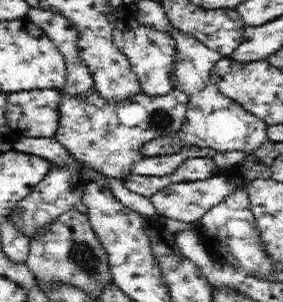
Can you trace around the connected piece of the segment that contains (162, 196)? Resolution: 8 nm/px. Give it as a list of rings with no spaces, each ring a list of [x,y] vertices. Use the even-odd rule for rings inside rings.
[[[217,176],[207,180],[173,183],[155,192],[150,196],[150,201],[157,216],[196,224],[211,206],[219,204],[237,186],[237,182],[227,183],[223,177]]]

